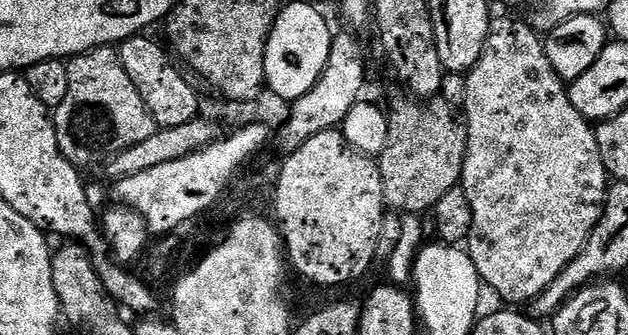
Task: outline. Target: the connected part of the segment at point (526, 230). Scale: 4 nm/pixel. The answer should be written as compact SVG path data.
M493 16L488 26L488 38L484 43L484 50L476 65L468 70L463 81L464 112L462 113L467 122L467 149L459 184L470 203L470 211L472 212L472 230L468 232L466 252L470 255L481 282L487 288L489 285L504 300L501 302L525 301L525 303L531 303L546 287L550 287L550 283L554 283L554 279L558 279L560 272L584 250L584 245L588 242L588 237L594 231L604 210L604 200L608 198L610 178L602 163L602 155L598 151L596 131L588 120L582 115L578 115L578 111L574 111L574 103L570 103L568 98L568 85L557 77L554 67L550 67L550 61L546 59L541 34L536 34L524 21L515 21L512 17Z

